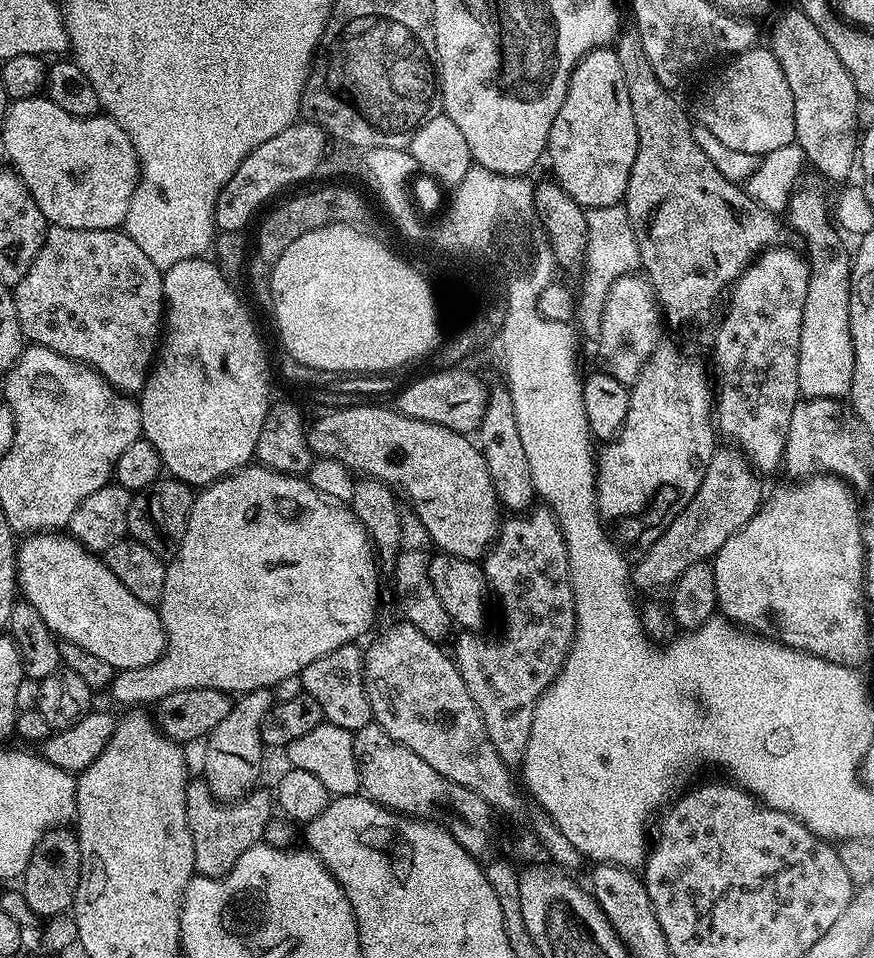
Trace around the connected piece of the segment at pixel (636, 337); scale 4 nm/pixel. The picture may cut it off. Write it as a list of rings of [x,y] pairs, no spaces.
[[[629,274],[618,278],[614,286],[610,286],[610,294],[606,298],[606,306],[602,310],[602,322],[600,323],[600,360],[603,371],[610,373],[618,382],[629,386],[643,374],[643,370],[649,364],[649,360],[655,355],[657,348],[661,347],[660,324],[662,328],[662,313],[660,303],[656,301],[656,291],[652,289],[647,275]]]

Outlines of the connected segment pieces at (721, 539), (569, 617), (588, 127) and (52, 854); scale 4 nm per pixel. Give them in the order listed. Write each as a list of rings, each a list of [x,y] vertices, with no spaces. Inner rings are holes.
[[[718,450],[712,456],[702,485],[686,510],[664,528],[649,548],[643,549],[641,556],[644,557],[634,564],[630,572],[630,580],[635,587],[637,584],[642,591],[652,592],[655,588],[667,589],[674,585],[694,563],[711,561],[724,543],[760,511],[764,501],[760,478],[741,453],[732,452]]]
[[[533,507],[523,514],[512,514],[503,521],[492,547],[482,560],[484,577],[488,579],[489,589],[500,599],[500,608],[504,611],[504,629],[497,636],[483,636],[480,630],[464,630],[456,640],[454,659],[456,668],[474,698],[474,706],[486,722],[486,734],[494,742],[494,750],[510,766],[523,761],[526,746],[530,742],[530,730],[534,726],[534,710],[540,696],[554,682],[562,670],[572,642],[576,638],[576,594],[572,589],[572,561],[570,546],[560,528],[551,507]]]
[[[608,46],[593,48],[576,64],[562,110],[558,110],[554,126],[550,126],[546,156],[552,159],[551,175],[566,194],[570,194],[574,202],[585,210],[614,206],[623,201],[637,154],[638,130],[634,126],[634,110],[630,110],[630,94],[626,94],[626,78],[622,74],[618,54]]]
[[[53,829],[40,838],[40,845],[34,850],[24,871],[22,891],[26,906],[34,910],[37,918],[63,916],[72,907],[79,881],[80,841],[67,829]]]

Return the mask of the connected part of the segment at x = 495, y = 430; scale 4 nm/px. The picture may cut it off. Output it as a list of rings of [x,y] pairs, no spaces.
[[[500,386],[489,391],[488,405],[478,429],[479,436],[478,447],[486,458],[486,466],[501,505],[516,512],[531,509],[537,499],[536,487],[530,474],[530,462],[526,459],[526,449],[522,446],[522,437],[518,435],[518,418],[514,418],[514,402],[507,387]]]

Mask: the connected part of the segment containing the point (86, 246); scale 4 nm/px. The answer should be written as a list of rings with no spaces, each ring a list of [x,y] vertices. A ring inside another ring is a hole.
[[[51,225],[44,233],[44,241],[34,258],[30,262],[30,270],[26,270],[26,278],[14,285],[14,299],[16,302],[16,313],[18,314],[18,326],[22,330],[25,341],[37,344],[43,348],[62,354],[66,358],[76,360],[88,368],[93,368],[98,375],[123,394],[139,394],[144,389],[148,380],[148,373],[154,363],[154,357],[158,352],[158,341],[162,336],[162,321],[166,315],[164,303],[164,278],[161,265],[150,262],[146,253],[140,249],[122,230],[107,228],[106,230],[70,230],[66,226]]]

